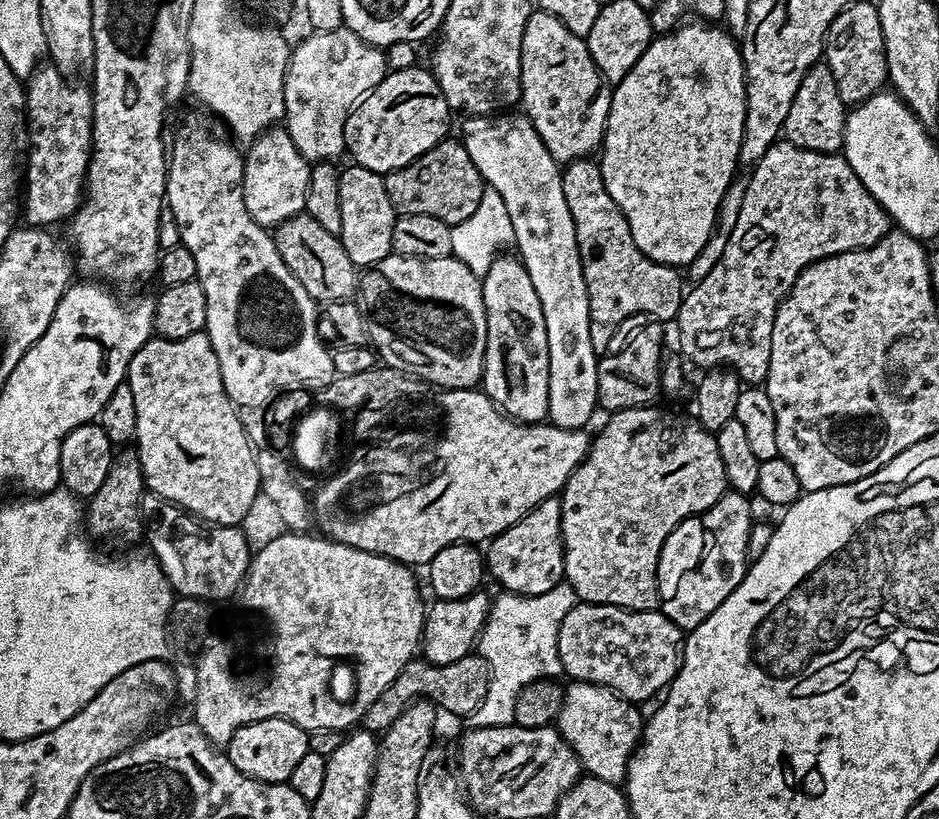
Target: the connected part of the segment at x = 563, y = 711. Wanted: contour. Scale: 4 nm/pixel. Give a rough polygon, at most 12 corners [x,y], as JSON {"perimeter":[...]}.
{"perimeter":[[572,680],[554,721],[581,769],[623,785],[645,717]]}

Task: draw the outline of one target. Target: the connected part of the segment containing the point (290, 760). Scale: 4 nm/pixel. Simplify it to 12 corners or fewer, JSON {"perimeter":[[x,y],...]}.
{"perimeter":[[275,716],[226,745],[242,774],[283,784],[310,750],[309,733]]}

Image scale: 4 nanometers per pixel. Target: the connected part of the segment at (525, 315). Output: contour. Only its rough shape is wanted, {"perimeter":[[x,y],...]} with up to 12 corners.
{"perimeter":[[515,255],[482,278],[482,390],[521,424],[548,415],[542,302]]}

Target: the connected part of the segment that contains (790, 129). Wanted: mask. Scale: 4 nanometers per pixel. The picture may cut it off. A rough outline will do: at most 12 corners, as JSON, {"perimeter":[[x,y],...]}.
{"perimeter":[[821,62],[808,71],[782,136],[839,153],[846,106]]}

